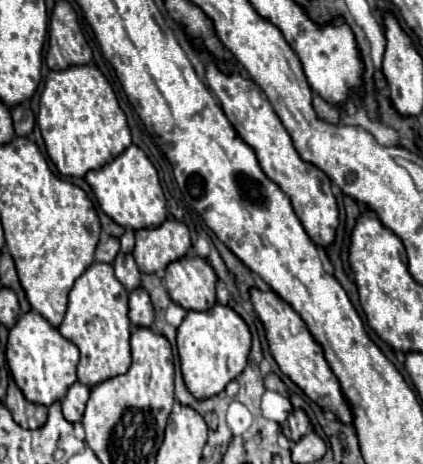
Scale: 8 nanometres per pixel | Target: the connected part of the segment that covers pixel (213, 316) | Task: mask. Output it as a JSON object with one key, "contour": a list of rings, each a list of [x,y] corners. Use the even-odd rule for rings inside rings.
{"contour":[[[215,305],[207,311],[189,311],[177,329],[177,351],[181,373],[187,389],[197,401],[219,395],[229,381],[241,375],[247,365],[247,355],[251,349],[251,333],[245,321],[231,309]]]}

